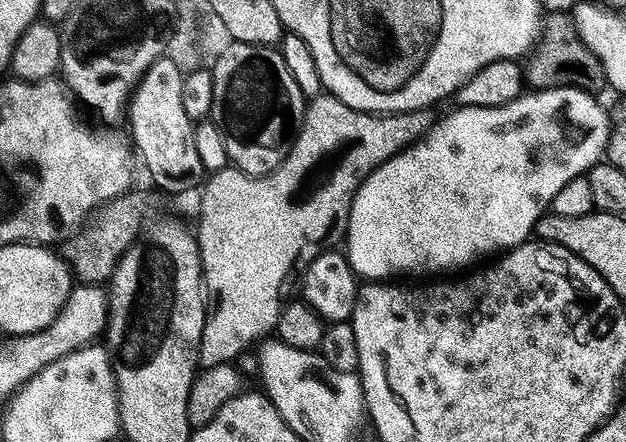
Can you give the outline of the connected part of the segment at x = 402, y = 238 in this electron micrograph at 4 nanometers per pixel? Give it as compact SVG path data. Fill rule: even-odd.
M549 87L548 89L544 89L543 91L536 91L533 89L527 90L525 93L518 96L517 99L513 99L512 101L508 101L504 105L500 105L499 107L464 107L459 106L457 108L458 111L454 111L451 115L446 115L437 120L434 126L430 128L429 131L426 132L422 138L418 139L413 143L410 147L406 147L400 153L396 153L389 159L388 161L384 161L377 167L369 177L367 177L364 182L360 185L360 189L357 193L354 194L353 201L350 202L350 220L348 221L348 225L346 226L346 234L344 236L344 244L346 243L346 247L344 246L344 254L346 260L350 262L352 265L352 269L354 270L355 275L361 277L366 281L394 281L399 277L397 275L434 275L430 277L438 277L441 271L450 271L446 273L458 273L461 267L469 268L471 265L469 263L474 263L477 259L482 259L485 255L493 256L495 253L505 252L507 249L512 247L519 247L521 243L527 242L531 238L532 232L534 230L534 226L538 223L539 219L542 218L543 215L547 214L550 202L552 201L552 197L556 197L556 193L560 188L564 185L564 181L572 181L572 177L576 177L577 175L585 175L590 168L595 167L598 162L605 156L606 154L606 141L610 136L610 116L608 114L607 108L604 106L601 107L600 104L597 103L595 96L588 91L581 91L578 87Z

